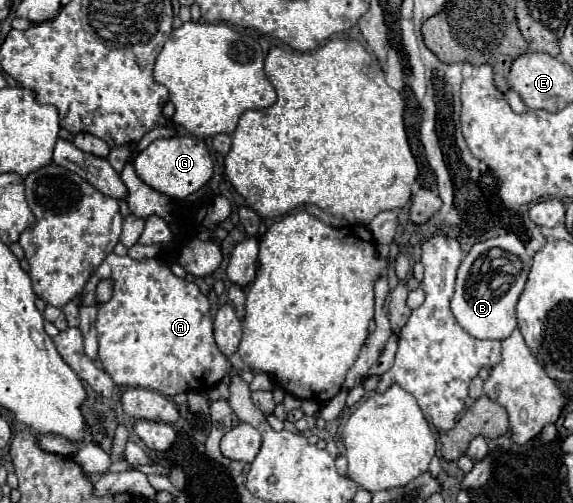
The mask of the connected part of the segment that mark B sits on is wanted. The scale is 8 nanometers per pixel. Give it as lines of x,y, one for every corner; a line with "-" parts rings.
514,233
474,243
466,259
460,263
456,293
452,297
452,313
460,327
476,339
506,339
516,329
514,309
524,291
530,265
532,257

